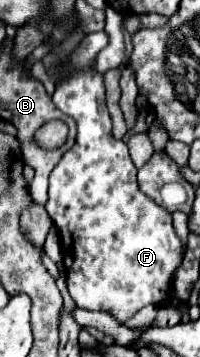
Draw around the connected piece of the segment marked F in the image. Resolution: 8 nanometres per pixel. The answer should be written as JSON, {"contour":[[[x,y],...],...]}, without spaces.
{"contour":[[[95,32],[83,38],[81,44],[67,56],[65,66],[61,66],[61,70],[71,68],[73,72],[55,82],[53,102],[61,112],[75,118],[77,142],[69,152],[63,154],[61,162],[51,172],[49,200],[45,208],[55,226],[59,228],[59,236],[63,242],[63,264],[67,270],[67,288],[75,304],[85,310],[111,312],[119,322],[125,322],[147,304],[167,304],[171,280],[183,256],[181,242],[171,224],[171,214],[167,210],[161,210],[161,206],[157,206],[149,196],[139,190],[137,168],[131,162],[129,148],[123,140],[115,140],[111,134],[111,116],[105,104],[103,74],[95,72],[93,68],[97,54],[107,46],[107,42],[109,38],[105,32]]]}

